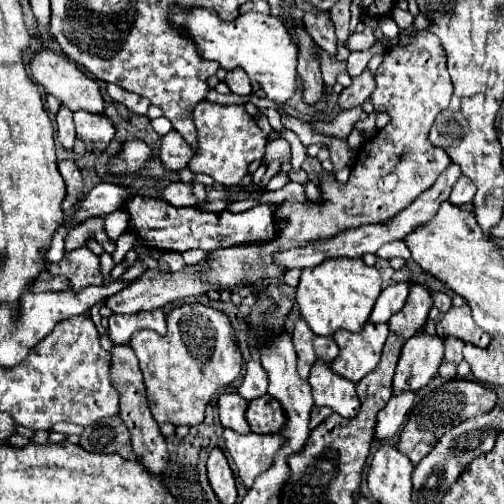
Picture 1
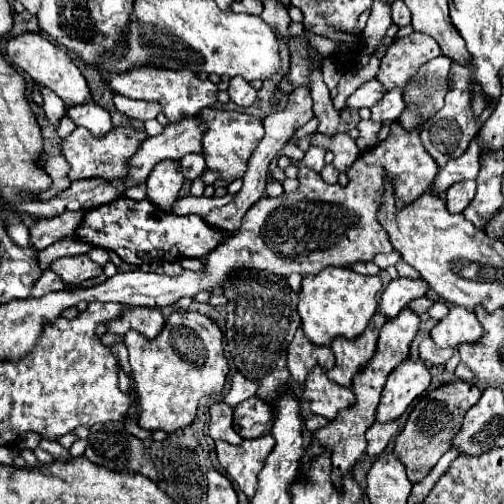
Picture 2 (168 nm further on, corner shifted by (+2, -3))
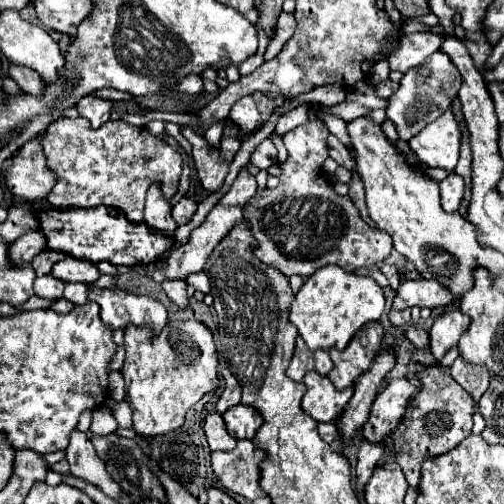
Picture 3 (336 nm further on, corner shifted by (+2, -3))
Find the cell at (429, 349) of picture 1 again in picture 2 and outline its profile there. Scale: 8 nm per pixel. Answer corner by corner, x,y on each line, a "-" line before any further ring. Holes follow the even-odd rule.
402,361
402,365
398,365
388,375
380,397
380,405
376,409
376,421
396,421
408,409
408,405
428,389
428,385
430,371
422,361

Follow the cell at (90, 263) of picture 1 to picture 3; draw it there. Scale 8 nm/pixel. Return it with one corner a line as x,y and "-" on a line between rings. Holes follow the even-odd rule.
66,257
52,267
52,275
66,283
94,283
100,277
100,271
92,261

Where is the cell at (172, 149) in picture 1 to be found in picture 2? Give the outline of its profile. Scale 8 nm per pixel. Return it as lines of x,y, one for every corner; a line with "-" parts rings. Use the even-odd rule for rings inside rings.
160,161
152,169
152,173
146,181
148,201
154,203
164,213
170,213
174,201
178,199
182,183
184,183
184,177
178,169
178,163
176,161

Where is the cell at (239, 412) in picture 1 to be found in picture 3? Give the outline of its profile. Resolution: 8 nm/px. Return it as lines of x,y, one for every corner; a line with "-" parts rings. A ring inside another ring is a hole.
208,413
204,419
204,433
208,439
208,445
212,451
230,451
236,445
236,439
230,437
230,433
226,431
224,419
220,413

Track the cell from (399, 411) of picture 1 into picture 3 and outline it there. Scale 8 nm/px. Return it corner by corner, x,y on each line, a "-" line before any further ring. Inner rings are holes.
362,441
360,453
358,453
358,465
356,465
356,477
358,477
358,487
364,489
368,479
372,477
372,471
378,463
378,459
384,453
384,443
382,445
370,445
370,441

